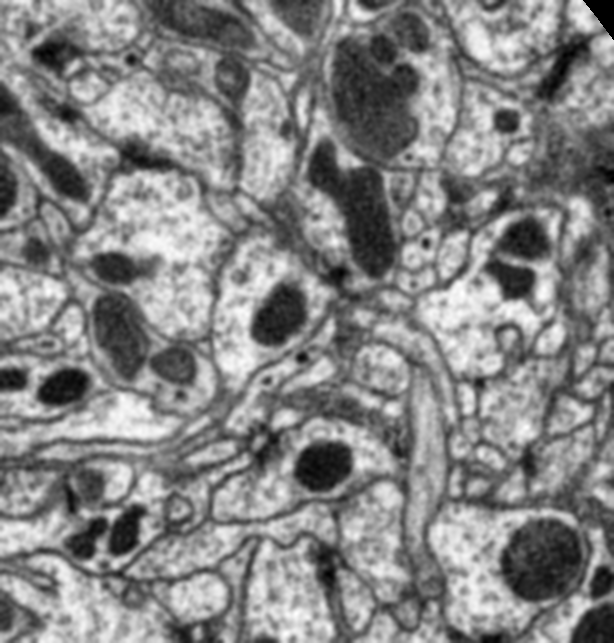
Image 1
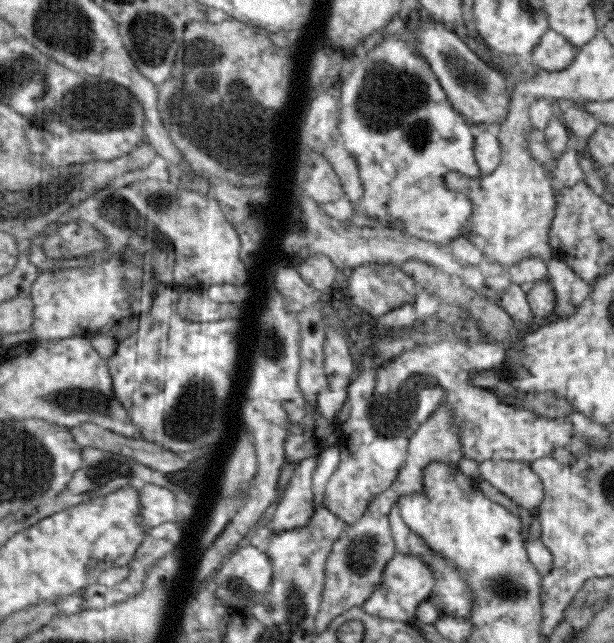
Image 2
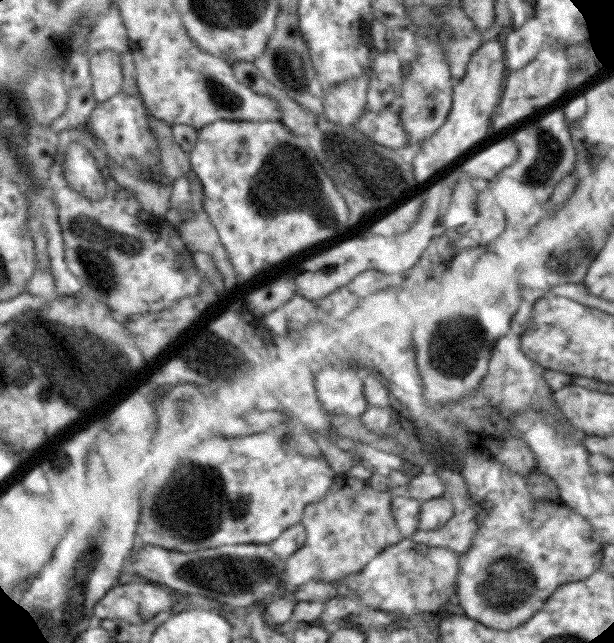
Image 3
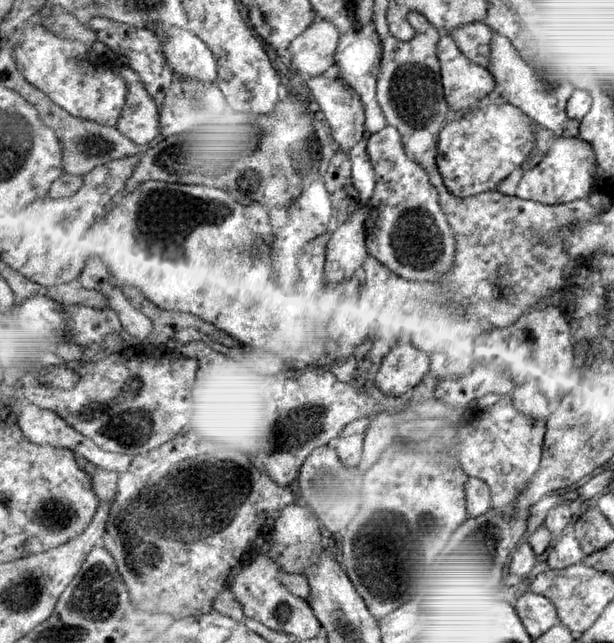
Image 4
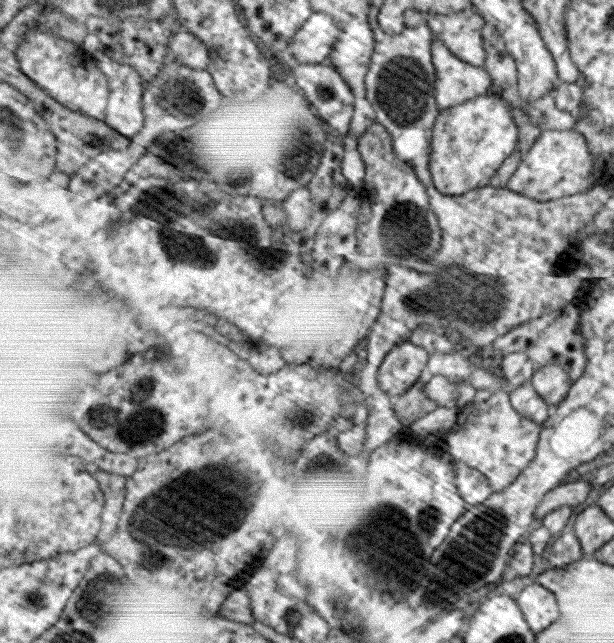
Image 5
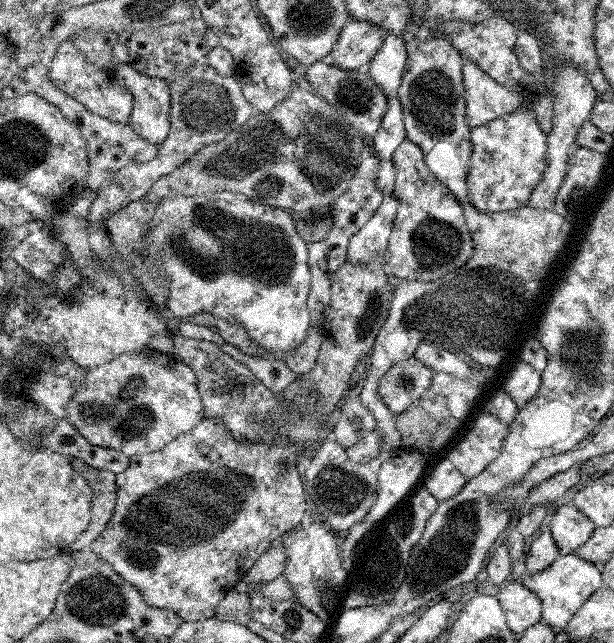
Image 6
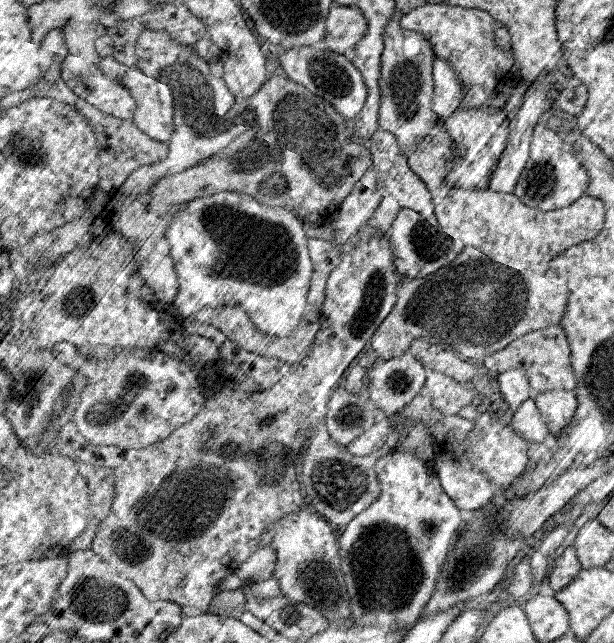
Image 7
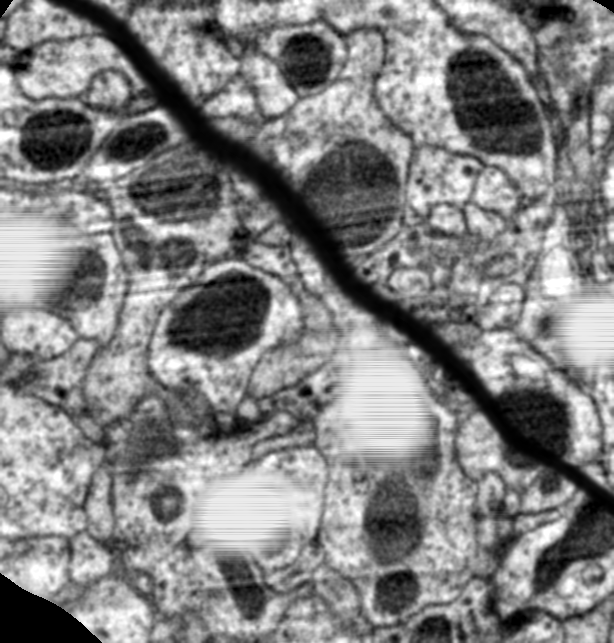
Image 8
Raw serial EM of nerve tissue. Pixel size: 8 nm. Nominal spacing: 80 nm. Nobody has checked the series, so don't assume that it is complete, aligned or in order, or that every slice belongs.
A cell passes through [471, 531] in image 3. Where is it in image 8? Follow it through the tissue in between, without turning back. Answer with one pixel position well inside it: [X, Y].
[437, 174]

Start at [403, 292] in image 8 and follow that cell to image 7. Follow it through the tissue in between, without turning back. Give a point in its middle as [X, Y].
[450, 397]

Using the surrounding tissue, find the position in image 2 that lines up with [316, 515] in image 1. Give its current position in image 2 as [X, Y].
[422, 447]

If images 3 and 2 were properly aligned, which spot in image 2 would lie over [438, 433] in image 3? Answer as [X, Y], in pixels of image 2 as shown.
[476, 339]

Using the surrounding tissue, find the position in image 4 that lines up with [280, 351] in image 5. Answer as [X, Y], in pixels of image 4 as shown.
[281, 358]

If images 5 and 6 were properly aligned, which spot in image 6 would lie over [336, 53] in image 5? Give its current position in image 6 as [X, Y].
[365, 66]

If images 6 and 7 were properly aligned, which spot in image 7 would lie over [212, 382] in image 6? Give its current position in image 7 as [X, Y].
[208, 378]

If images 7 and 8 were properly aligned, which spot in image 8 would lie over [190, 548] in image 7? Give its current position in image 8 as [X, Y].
[436, 537]

